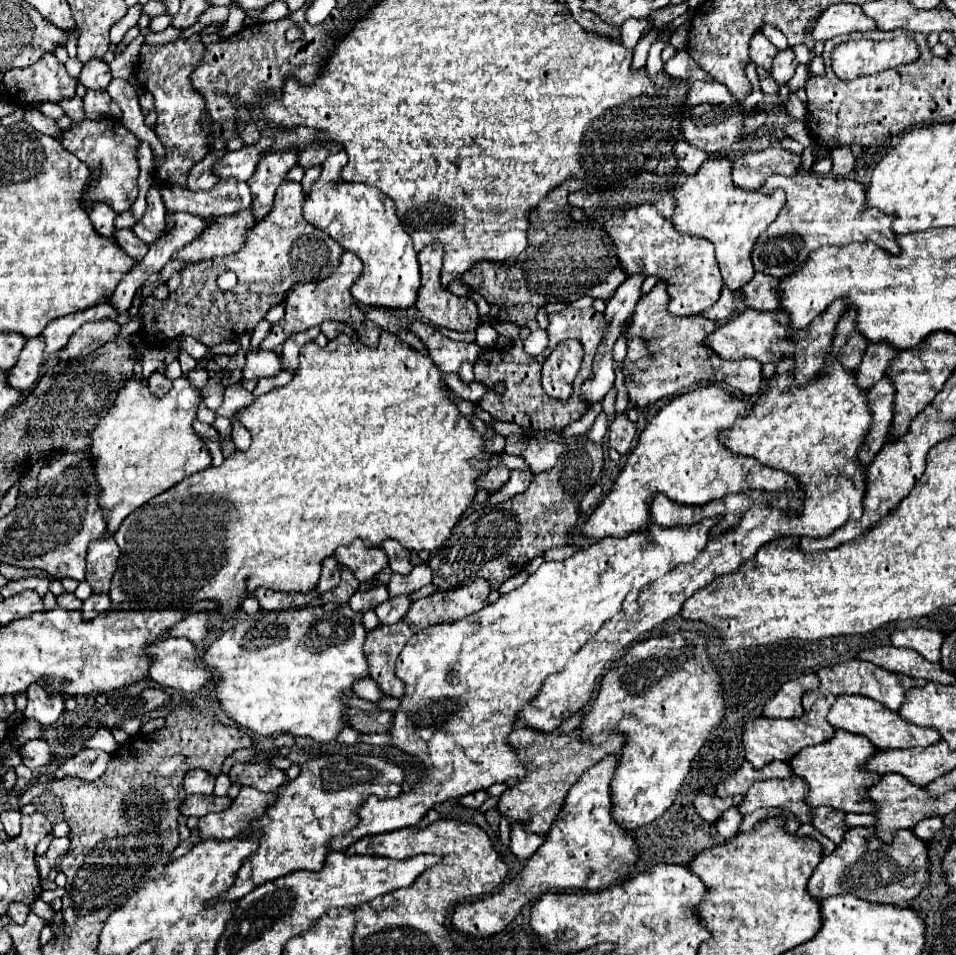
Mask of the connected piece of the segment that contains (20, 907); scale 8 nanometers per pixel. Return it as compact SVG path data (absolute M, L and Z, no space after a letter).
M11 904L9 910L7 910L7 914L11 916L11 920L15 924L23 924L27 920L27 914L29 912L31 912L31 908L27 904Z

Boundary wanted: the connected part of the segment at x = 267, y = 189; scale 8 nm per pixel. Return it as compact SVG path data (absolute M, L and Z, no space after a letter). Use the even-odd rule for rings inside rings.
M279 150L263 156L251 180L247 180L253 194L253 216L255 220L267 216L273 206L275 190L285 180L287 172L295 166L295 150Z

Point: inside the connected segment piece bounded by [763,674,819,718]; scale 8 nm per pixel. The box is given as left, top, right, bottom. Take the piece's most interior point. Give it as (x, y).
(786, 703)

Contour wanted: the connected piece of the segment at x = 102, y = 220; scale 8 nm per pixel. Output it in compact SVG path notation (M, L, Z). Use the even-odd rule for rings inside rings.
M105 202L93 204L91 210L89 210L89 218L91 218L91 222L93 222L93 226L95 226L95 230L97 230L99 234L111 236L111 234L115 232L115 224L113 224L115 212L113 212L111 206L107 206Z

